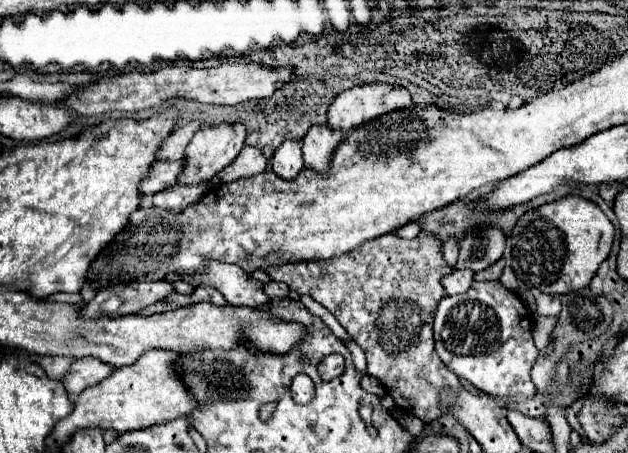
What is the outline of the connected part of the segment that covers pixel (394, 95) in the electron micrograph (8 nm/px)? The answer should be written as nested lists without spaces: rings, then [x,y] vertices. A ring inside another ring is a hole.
[[[364,84],[364,86],[354,86],[342,94],[338,94],[338,98],[332,102],[330,110],[328,110],[328,126],[332,130],[342,130],[342,132],[350,132],[370,120],[376,120],[388,112],[394,110],[404,110],[404,108],[412,108],[414,102],[408,94],[406,88],[396,88],[396,86],[388,86],[388,84]]]

